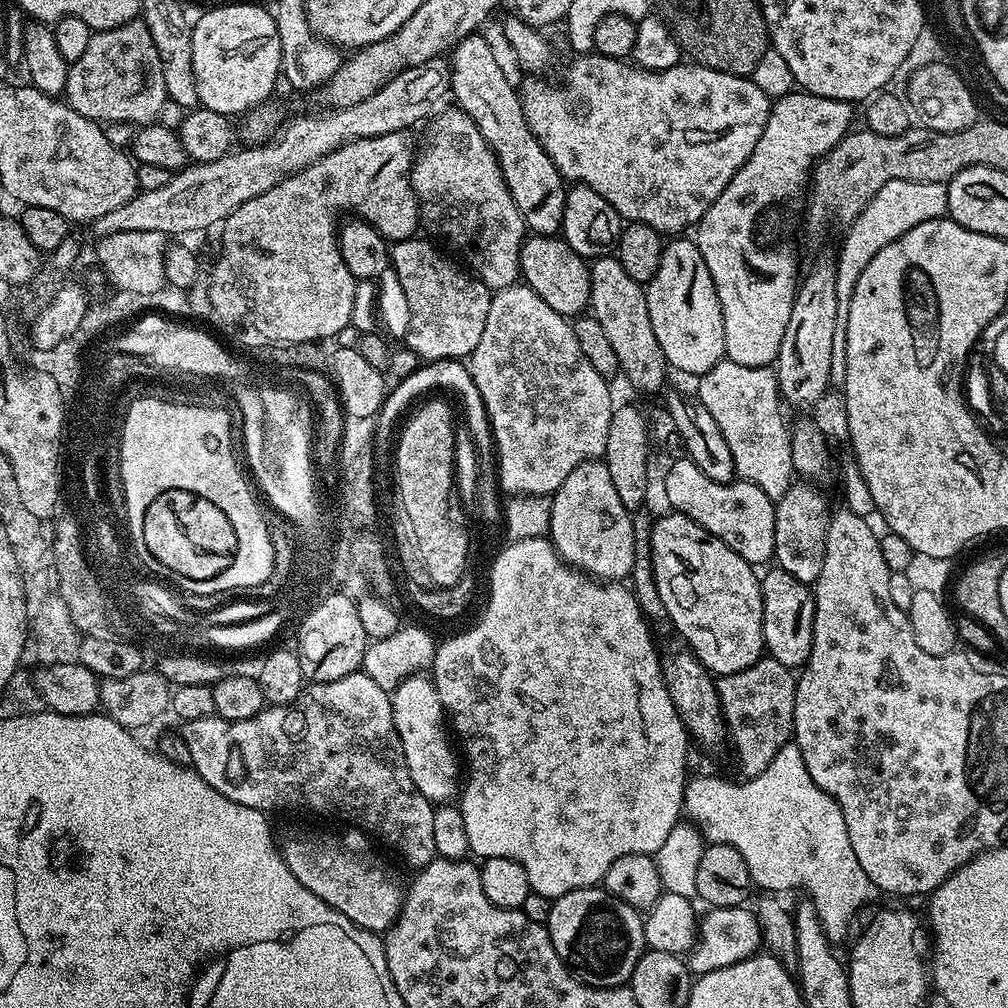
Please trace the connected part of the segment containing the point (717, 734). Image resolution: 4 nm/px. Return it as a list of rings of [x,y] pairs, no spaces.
[[[686,648],[676,650],[661,659],[663,680],[666,682],[667,693],[682,718],[684,728],[689,737],[704,746],[710,748],[718,746],[727,737],[727,728],[724,724],[724,716],[721,714],[721,702],[718,698],[715,679],[711,676],[704,664]]]

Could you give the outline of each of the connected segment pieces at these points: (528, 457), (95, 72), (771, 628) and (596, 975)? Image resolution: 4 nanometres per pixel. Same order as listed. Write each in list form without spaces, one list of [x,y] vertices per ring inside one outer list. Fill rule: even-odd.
[[[517,282],[510,288],[501,288],[493,295],[490,302],[490,312],[487,315],[485,330],[482,331],[482,338],[478,341],[478,346],[470,356],[467,357],[466,365],[469,373],[473,376],[474,384],[478,386],[478,391],[482,396],[486,406],[486,414],[489,416],[489,426],[492,430],[492,443],[496,445],[496,467],[498,469],[498,485],[504,492],[508,492],[509,497],[514,496],[547,496],[566,482],[566,474],[574,470],[583,460],[601,459],[606,450],[606,438],[610,434],[610,418],[614,407],[612,392],[608,389],[609,381],[590,362],[586,362],[586,354],[582,354],[582,346],[578,346],[578,338],[574,338],[574,330],[571,323],[563,316],[558,314],[558,310],[550,310],[542,298],[533,288],[528,287],[523,282]]]
[[[143,19],[131,20],[129,24],[117,28],[93,31],[82,58],[68,65],[68,77],[62,96],[75,112],[82,114],[82,118],[97,121],[104,126],[116,122],[137,126],[157,123],[163,104],[169,98],[166,94],[166,82],[162,79],[162,61],[158,58],[154,38],[150,38],[150,30]]]
[[[779,566],[769,567],[768,570],[768,573],[760,576],[764,647],[767,655],[782,662],[782,666],[793,670],[803,669],[810,658],[810,646],[814,642],[816,598],[813,589],[798,582],[794,574],[786,574],[786,570]]]
[[[602,886],[570,890],[570,894],[555,897],[546,927],[548,937],[554,942],[554,950],[558,950],[576,979],[581,984],[589,984],[591,988],[618,988],[627,985],[634,974],[634,966],[638,966],[638,958],[646,950],[644,916],[634,906],[610,895]]]

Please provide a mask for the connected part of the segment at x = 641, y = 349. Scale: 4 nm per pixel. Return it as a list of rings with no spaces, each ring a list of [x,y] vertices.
[[[612,254],[593,259],[588,273],[590,312],[614,346],[614,354],[618,354],[620,372],[628,375],[629,382],[638,391],[658,391],[664,384],[664,375],[670,372],[670,365],[662,354],[662,346],[658,346],[658,338],[654,338],[654,326],[650,326],[645,285],[634,282],[634,278],[622,270],[622,262]]]

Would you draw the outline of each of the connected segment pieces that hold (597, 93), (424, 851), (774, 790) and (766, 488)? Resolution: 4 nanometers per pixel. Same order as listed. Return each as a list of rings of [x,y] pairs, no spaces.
[[[580,54],[575,59],[576,61],[568,68],[564,88],[560,84],[551,84],[548,80],[542,80],[546,78],[528,78],[524,88],[519,89],[526,122],[538,138],[542,150],[550,154],[561,176],[572,184],[585,184],[598,190],[598,194],[602,194],[602,198],[606,198],[606,202],[610,202],[610,206],[618,210],[621,221],[645,224],[661,234],[667,234],[667,232],[680,234],[683,233],[680,232],[683,228],[691,229],[699,224],[706,210],[710,210],[710,206],[718,198],[718,194],[726,190],[730,178],[734,178],[734,174],[743,166],[746,158],[754,154],[754,146],[758,146],[758,138],[762,138],[762,130],[768,121],[770,97],[762,94],[762,90],[758,90],[758,86],[754,86],[752,79],[747,76],[726,74],[722,70],[707,68],[695,62],[681,62],[661,72],[651,72],[645,68],[637,68],[635,63],[628,60],[615,60],[595,54]]]
[[[363,670],[350,674],[346,678],[338,678],[334,682],[309,683],[294,703],[287,706],[265,706],[253,717],[244,718],[242,721],[228,721],[226,718],[215,715],[207,716],[201,720],[187,721],[183,728],[182,739],[193,755],[192,767],[207,784],[214,786],[214,790],[218,790],[218,794],[226,794],[226,798],[230,798],[230,802],[250,806],[265,814],[271,813],[271,808],[309,808],[310,811],[317,812],[320,816],[332,816],[337,808],[342,815],[352,819],[349,821],[359,822],[365,829],[376,828],[377,834],[386,843],[393,844],[400,851],[401,858],[412,867],[412,870],[424,868],[431,860],[437,859],[434,846],[434,805],[432,801],[416,791],[414,782],[406,770],[402,742],[398,738],[394,726],[391,695],[386,690],[382,690],[382,686],[378,686],[378,682],[374,682],[374,678],[367,676]]]
[[[794,742],[786,743],[778,754],[774,754],[774,762],[762,770],[762,774],[745,779],[745,784],[735,784],[732,780],[723,780],[720,776],[696,776],[684,785],[683,815],[695,826],[708,844],[725,844],[734,846],[742,858],[746,858],[746,870],[750,870],[753,885],[760,890],[771,890],[783,893],[783,888],[805,888],[807,899],[818,910],[818,918],[822,930],[829,940],[847,941],[848,927],[859,908],[864,908],[878,890],[870,878],[866,878],[866,870],[858,866],[858,857],[854,854],[854,846],[850,846],[850,834],[846,830],[846,818],[842,818],[842,810],[826,790],[822,790],[810,778],[810,770],[806,770],[806,762],[802,762],[802,750]]]
[[[725,358],[717,362],[705,376],[699,377],[698,384],[700,404],[710,410],[710,418],[718,422],[718,430],[722,430],[726,446],[730,446],[736,476],[758,486],[758,490],[762,490],[762,494],[774,502],[783,498],[786,490],[790,490],[794,483],[794,458],[790,424],[787,419],[784,421],[785,409],[782,407],[780,388],[776,385],[775,371],[771,367],[738,366],[738,362]]]

